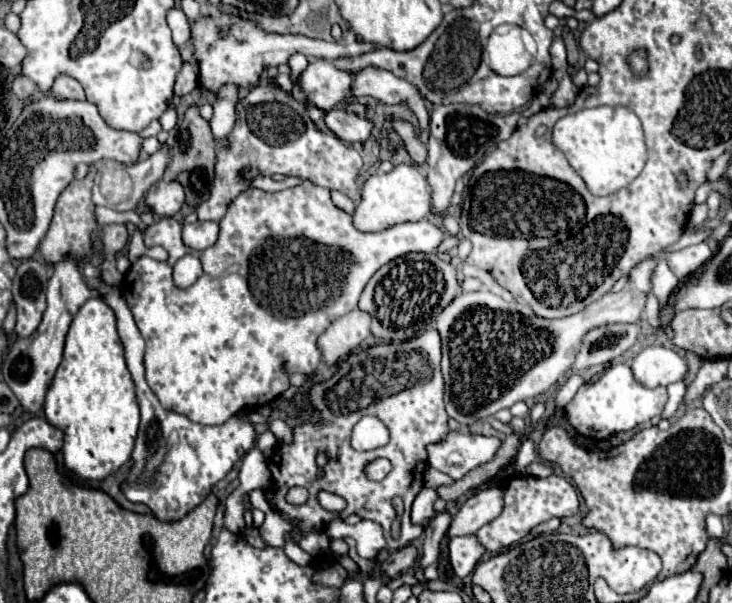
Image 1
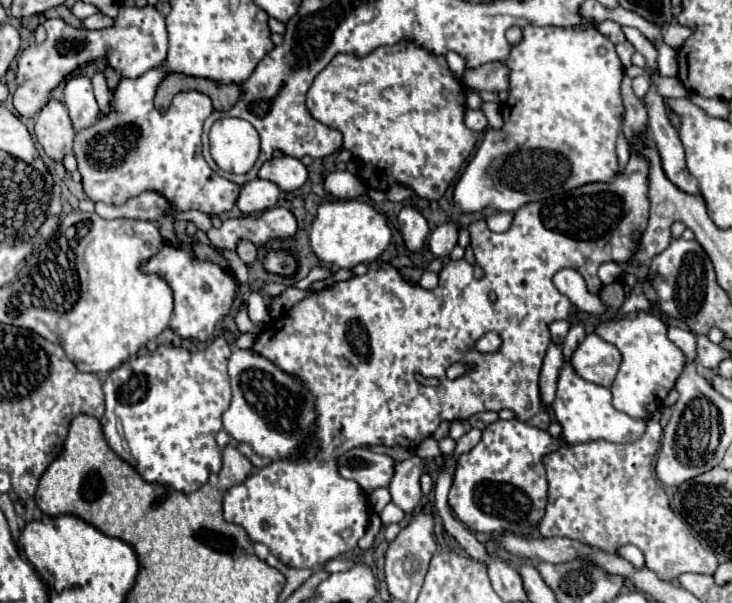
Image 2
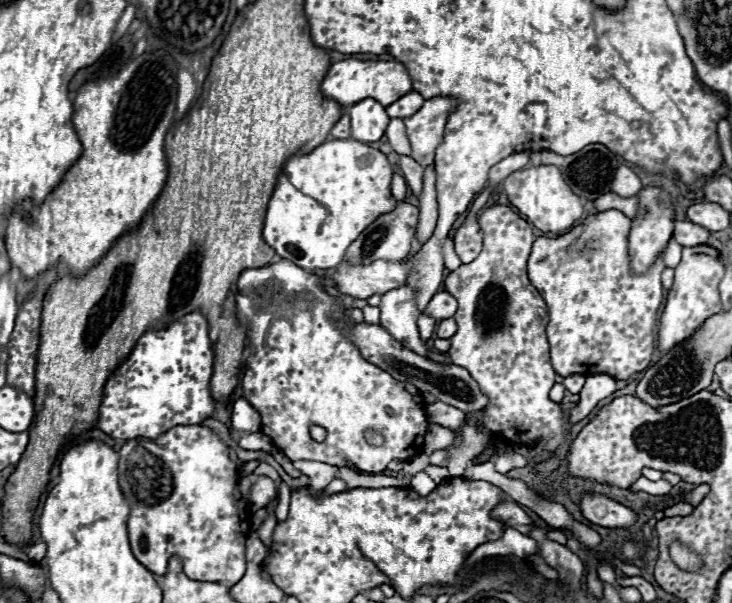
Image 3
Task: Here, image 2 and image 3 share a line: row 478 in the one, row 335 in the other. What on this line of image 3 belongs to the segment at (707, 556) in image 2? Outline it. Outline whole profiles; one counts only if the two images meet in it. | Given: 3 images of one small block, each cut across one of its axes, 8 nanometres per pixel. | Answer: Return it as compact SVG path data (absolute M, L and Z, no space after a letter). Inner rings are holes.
M606 210L588 216L584 222L576 224L570 232L546 238L540 236L528 258L528 276L532 286L542 294L548 304L550 322L548 322L548 342L550 356L556 374L600 374L606 372L616 380L628 380L630 376L642 372L656 350L654 326L658 320L660 304L664 300L662 288L662 270L664 254L648 266L646 272L634 274L628 256L628 234L632 228L632 218L624 216L620 210Z

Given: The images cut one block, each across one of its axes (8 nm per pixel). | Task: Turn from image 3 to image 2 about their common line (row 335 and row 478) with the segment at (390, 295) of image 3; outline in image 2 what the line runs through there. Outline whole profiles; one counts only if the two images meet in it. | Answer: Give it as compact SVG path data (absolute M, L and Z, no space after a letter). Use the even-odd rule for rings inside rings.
M412 456L394 464L394 476L388 484L388 490L392 494L392 502L400 506L406 514L412 514L420 506L422 472L424 472L424 462L418 456Z

